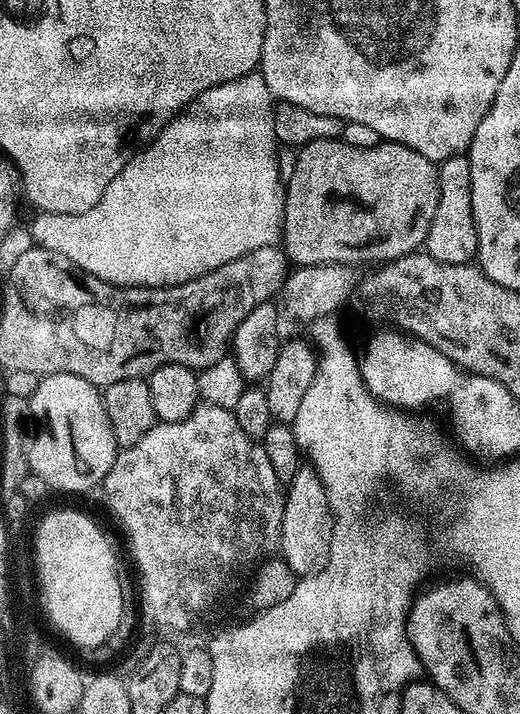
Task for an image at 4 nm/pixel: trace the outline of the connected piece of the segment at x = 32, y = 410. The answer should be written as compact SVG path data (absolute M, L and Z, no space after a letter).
M50 372L40 377L34 394L27 400L27 411L31 419L40 423L40 429L31 437L27 445L28 466L31 475L57 488L60 492L84 492L103 481L105 474L114 466L118 451L114 442L114 430L110 430L110 418L106 418L106 406L101 389L78 378L78 374Z

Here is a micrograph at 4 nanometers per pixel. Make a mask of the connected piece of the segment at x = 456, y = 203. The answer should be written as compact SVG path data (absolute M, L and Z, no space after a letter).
M467 155L451 156L439 161L438 210L426 234L423 247L429 256L443 264L471 264L476 258L477 234L470 202L470 162Z

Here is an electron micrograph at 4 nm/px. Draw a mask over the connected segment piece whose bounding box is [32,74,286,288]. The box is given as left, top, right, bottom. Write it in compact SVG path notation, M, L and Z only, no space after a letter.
M259 74L243 76L237 80L231 80L225 84L219 84L210 90L206 90L202 94L198 94L198 98L194 98L190 103L188 103L187 108L185 108L183 112L178 113L178 115L176 115L173 120L171 120L170 123L151 140L151 142L149 142L149 144L143 145L139 150L133 151L131 155L128 156L126 166L122 166L122 170L118 170L114 182L110 182L110 186L106 186L106 194L102 194L102 198L98 198L98 206L90 206L90 210L86 210L86 214L56 214L55 212L45 211L36 214L36 217L32 220L32 236L36 239L33 241L35 241L39 247L45 248L46 250L54 250L54 254L62 254L62 258L70 258L70 262L74 262L74 266L78 266L83 272L88 273L89 276L97 276L106 282L117 284L123 288L165 288L166 286L178 286L182 282L190 282L202 274L210 274L210 270L218 270L218 266L226 266L226 262L234 262L234 258L242 258L242 254L246 254L250 250L258 250L267 244L279 245L284 230L284 189L286 184L282 179L282 172L280 176L280 164L276 161L276 148L278 149L278 141L274 134L274 118L272 117L273 107L273 94L266 86L264 77Z

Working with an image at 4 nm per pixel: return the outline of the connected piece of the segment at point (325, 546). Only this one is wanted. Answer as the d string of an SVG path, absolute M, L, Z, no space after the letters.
M302 464L289 481L284 497L283 522L278 545L284 559L297 577L312 576L329 561L333 542L335 516L329 505L329 496L312 465Z

